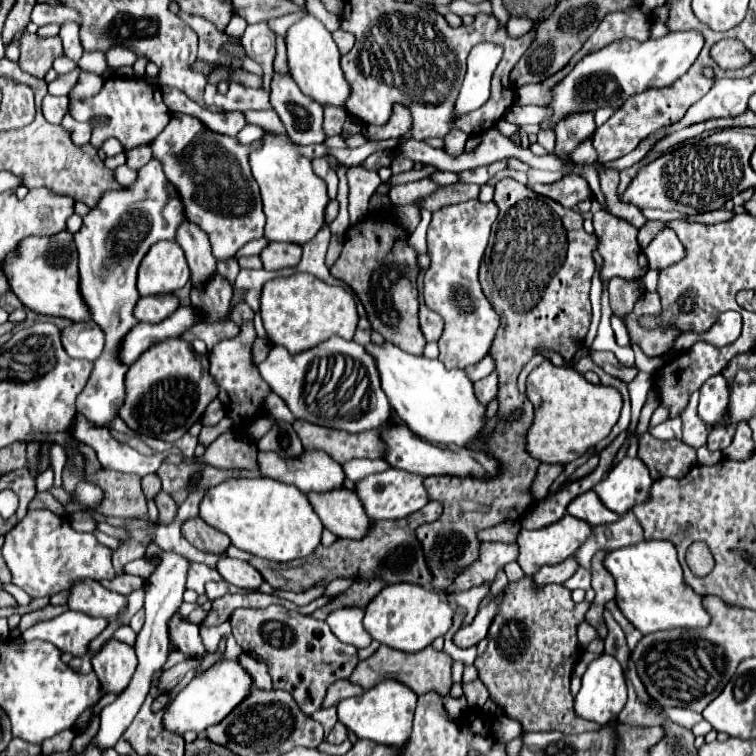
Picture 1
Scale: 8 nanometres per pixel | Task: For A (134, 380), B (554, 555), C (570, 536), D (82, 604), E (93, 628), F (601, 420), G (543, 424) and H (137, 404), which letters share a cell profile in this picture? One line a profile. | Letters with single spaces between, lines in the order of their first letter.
A H
B C
D
E
F G

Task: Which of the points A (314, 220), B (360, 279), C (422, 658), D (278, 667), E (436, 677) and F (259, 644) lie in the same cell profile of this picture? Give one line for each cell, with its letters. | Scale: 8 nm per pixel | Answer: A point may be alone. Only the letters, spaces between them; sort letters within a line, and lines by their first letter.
A
B
C E
D F

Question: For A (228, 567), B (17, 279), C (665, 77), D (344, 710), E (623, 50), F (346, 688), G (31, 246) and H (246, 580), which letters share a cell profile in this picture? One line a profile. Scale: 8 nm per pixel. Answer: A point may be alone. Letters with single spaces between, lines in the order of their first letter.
A H
B G
C E
D
F

